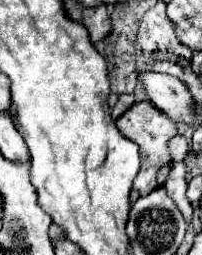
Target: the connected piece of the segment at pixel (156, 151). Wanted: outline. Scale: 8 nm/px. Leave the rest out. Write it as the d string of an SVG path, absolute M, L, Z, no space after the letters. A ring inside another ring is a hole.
M142 100L142 102L136 102L134 106L130 106L130 108L124 112L124 114L116 120L116 126L118 126L118 130L120 130L126 138L132 138L134 142L140 144L140 158L144 158L144 162L142 162L142 168L140 168L136 180L134 180L134 188L138 188L142 196L146 196L146 194L150 194L154 188L160 186L160 184L158 184L158 178L156 178L158 172L160 172L160 168L162 168L162 184L164 184L166 178L168 178L170 162L172 162L170 152L168 152L168 140L178 134L176 124L174 124L170 118L166 118L160 110L156 110L156 108L152 106L152 102Z

